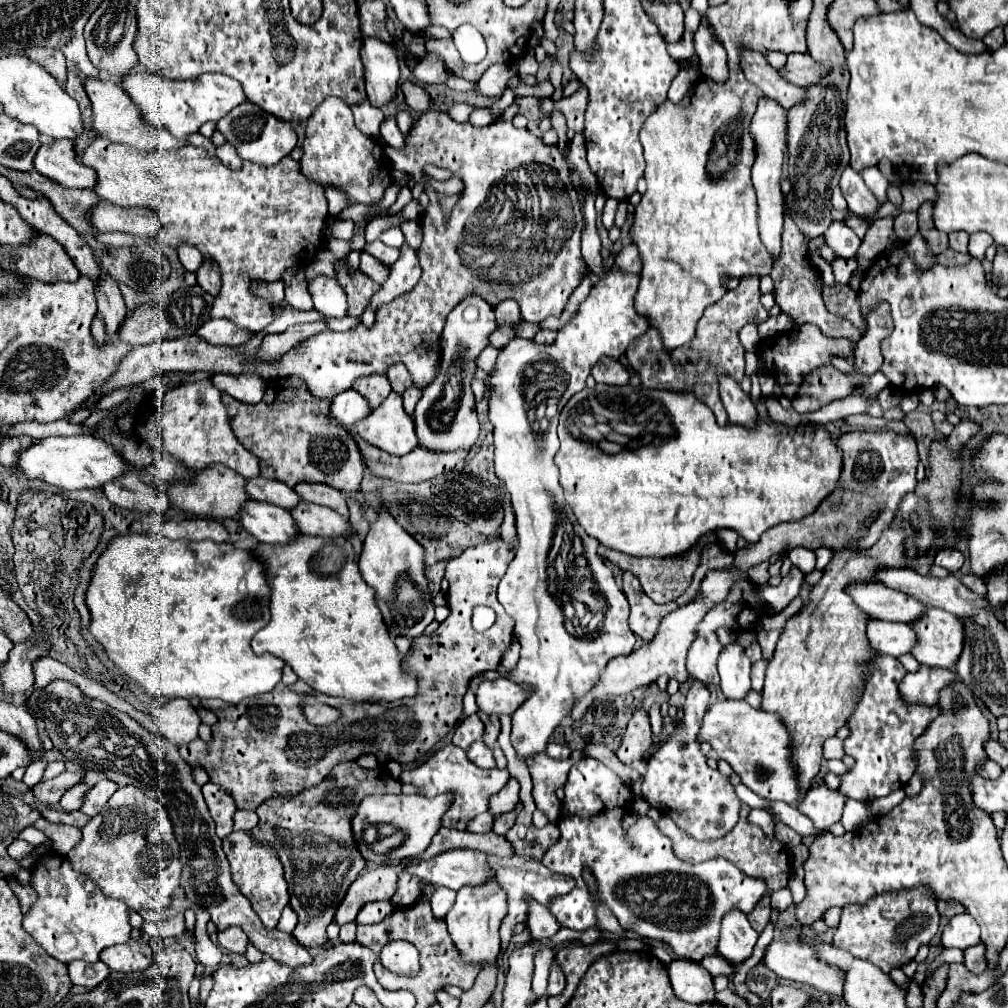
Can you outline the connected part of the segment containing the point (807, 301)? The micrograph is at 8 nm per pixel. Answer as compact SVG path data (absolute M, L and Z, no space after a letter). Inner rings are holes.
M786 207L784 211L784 231L782 231L782 249L780 255L774 257L774 267L772 267L772 281L774 281L774 297L776 303L780 305L780 309L784 313L790 313L792 317L796 317L796 323L812 323L816 325L826 337L832 339L840 339L840 337L848 337L852 341L860 339L860 331L850 323L844 321L836 315L832 315L822 299L822 275L816 267L812 267L810 259L808 259L808 243L810 237L806 237L798 225L794 223L794 219L790 217L790 211Z

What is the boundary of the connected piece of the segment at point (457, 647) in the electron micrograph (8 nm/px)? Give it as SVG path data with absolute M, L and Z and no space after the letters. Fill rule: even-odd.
M494 539L494 541L480 543L476 547L470 547L462 555L448 561L444 577L450 583L450 589L446 595L450 615L446 617L446 621L440 623L440 627L432 635L416 637L412 641L408 655L404 655L404 669L408 673L418 673L418 693L414 697L402 697L398 701L364 701L364 703L352 703L352 701L342 699L342 707L340 707L342 721L338 725L330 725L330 727L314 727L304 719L298 695L310 693L310 687L300 679L294 685L278 683L272 693L244 699L240 703L204 701L206 707L218 715L218 725L214 727L214 737L210 743L196 739L188 745L178 747L182 753L182 759L186 763L190 763L192 767L200 763L208 771L212 783L230 791L238 809L256 809L264 801L264 797L272 797L272 793L294 795L294 793L300 793L302 789L318 785L336 763L358 759L362 753L374 753L374 755L378 755L380 761L392 759L402 765L424 757L442 737L446 737L446 733L452 729L452 725L460 721L462 697L466 693L466 683L482 671L498 669L504 651L510 647L514 621L512 621L512 617L508 617L508 613L496 599L496 589L510 565L512 557L514 557L514 551L502 539ZM478 605L488 605L496 611L496 623L490 627L490 631L478 633L472 629L472 621L470 621L472 609Z

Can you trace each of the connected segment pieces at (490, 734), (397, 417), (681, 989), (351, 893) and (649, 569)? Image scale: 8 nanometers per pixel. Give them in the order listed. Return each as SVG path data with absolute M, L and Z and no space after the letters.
M480 715L480 719L486 725L486 731L484 731L482 741L486 743L488 749L494 749L496 739L498 739L498 733L500 733L500 721L498 721L498 717L488 717L488 715Z
M394 391L380 407L372 409L370 415L356 421L354 427L370 445L392 455L406 455L418 447L412 419L402 407L402 397Z
M674 959L668 965L668 975L676 997L688 1003L712 1003L714 981L712 975L696 961Z
M400 863L398 865L380 865L372 871L364 871L348 889L346 897L342 899L342 903L336 909L334 915L334 923L338 927L342 927L344 923L354 921L356 913L360 911L360 907L364 903L370 901L382 901L382 899L390 899L396 891L396 879L400 873Z
M600 547L600 555L604 559L610 559L612 563L616 563L622 571L634 573L640 579L644 593L654 603L668 603L668 601L680 597L686 591L686 587L690 585L692 573L698 567L698 553L696 551L690 551L684 557L674 557L674 559L646 559L646 557L628 557L628 555L620 553L620 551L612 551L608 547Z

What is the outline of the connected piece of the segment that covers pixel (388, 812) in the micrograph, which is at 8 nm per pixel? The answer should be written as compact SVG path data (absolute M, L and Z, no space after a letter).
M368 795L362 799L362 803L356 809L356 815L352 817L352 833L354 833L354 839L360 841L366 825L388 823L388 825L396 827L398 831L404 831L404 843L390 853L390 859L400 861L406 857L414 857L414 855L420 855L422 851L426 851L426 847L430 845L430 839L434 837L436 829L440 827L440 819L442 819L444 811L448 809L448 805L450 805L448 795L440 795L440 797L432 797L432 799L420 797L420 795Z

